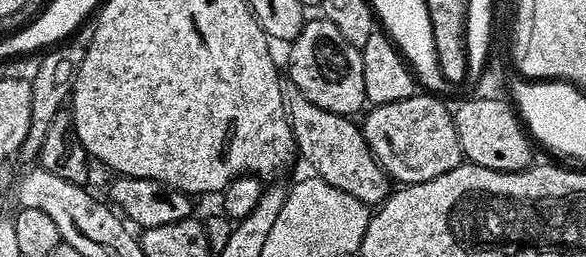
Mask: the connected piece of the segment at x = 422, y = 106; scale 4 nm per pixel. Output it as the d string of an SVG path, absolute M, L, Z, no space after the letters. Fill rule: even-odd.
M418 92L406 100L394 100L394 104L372 106L369 114L363 115L362 129L364 139L374 156L374 160L387 172L389 179L396 184L411 184L434 180L434 176L442 176L442 172L450 172L462 165L464 153L458 140L456 119L453 111L448 110L444 102L439 102L439 97L428 92Z

